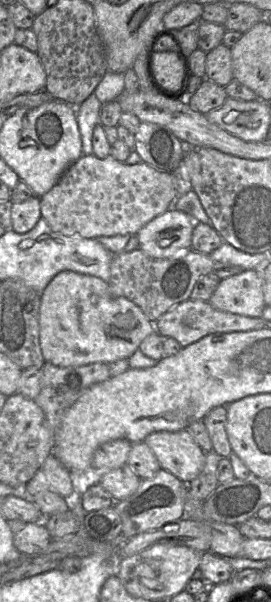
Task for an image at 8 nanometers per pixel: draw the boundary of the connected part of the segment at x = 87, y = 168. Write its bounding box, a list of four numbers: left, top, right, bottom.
[40,154,179,239]

